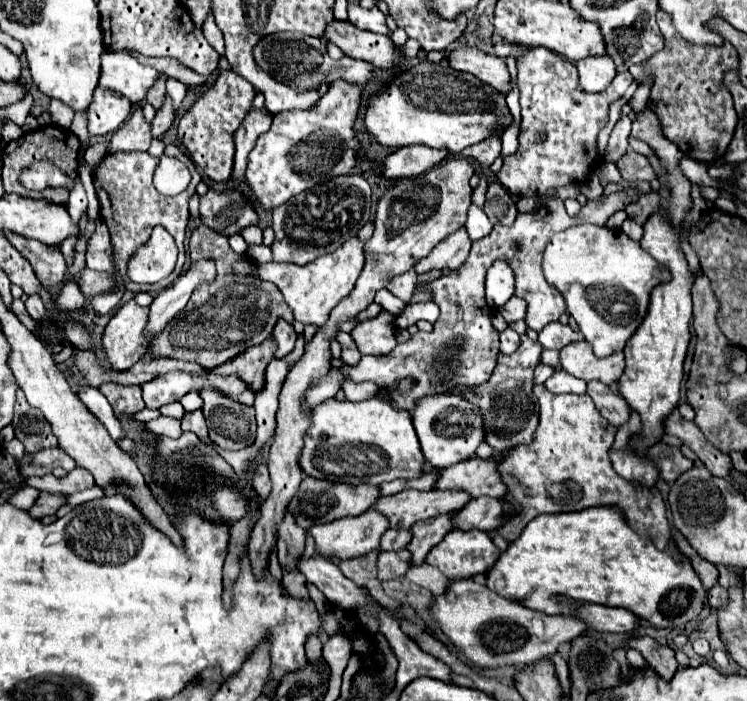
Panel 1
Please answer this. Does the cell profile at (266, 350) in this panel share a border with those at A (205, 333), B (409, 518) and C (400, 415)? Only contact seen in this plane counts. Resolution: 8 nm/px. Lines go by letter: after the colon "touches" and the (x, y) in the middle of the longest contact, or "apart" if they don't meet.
A: touches (239, 353)
B: apart
C: apart

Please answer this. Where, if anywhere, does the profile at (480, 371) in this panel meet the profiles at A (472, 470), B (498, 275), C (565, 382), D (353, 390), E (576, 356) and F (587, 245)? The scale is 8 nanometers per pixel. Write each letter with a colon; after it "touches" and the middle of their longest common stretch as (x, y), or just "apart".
A: apart
B: touches (486, 275)
C: apart
D: touches (358, 381)
E: apart
F: touches (545, 248)

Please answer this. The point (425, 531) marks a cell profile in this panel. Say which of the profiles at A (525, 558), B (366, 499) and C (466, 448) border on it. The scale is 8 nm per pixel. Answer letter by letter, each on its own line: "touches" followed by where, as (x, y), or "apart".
A: apart
B: apart
C: apart

